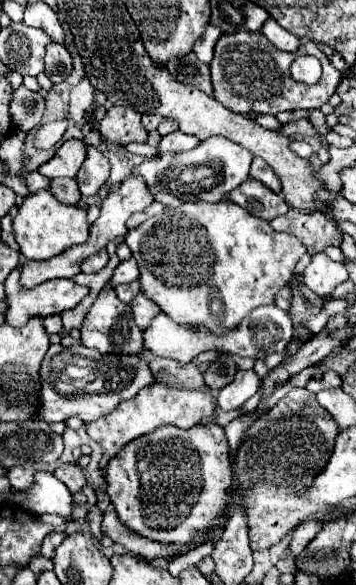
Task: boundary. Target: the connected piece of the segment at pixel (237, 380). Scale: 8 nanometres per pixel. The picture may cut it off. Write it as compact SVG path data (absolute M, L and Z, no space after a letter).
M237 370L233 382L219 390L219 408L229 412L243 406L257 392L257 384L259 380L253 370Z

